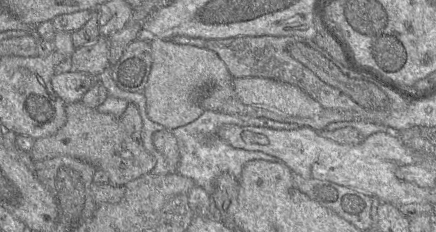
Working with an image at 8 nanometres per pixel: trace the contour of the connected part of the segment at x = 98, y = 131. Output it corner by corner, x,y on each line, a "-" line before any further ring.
82,101
67,104
66,122
53,135
37,138
29,152
34,161
71,156
92,164
96,169
103,170
109,183
124,187
127,183
153,172
154,157
144,148
140,141
132,139
123,129
120,120
99,112
95,108
85,106

